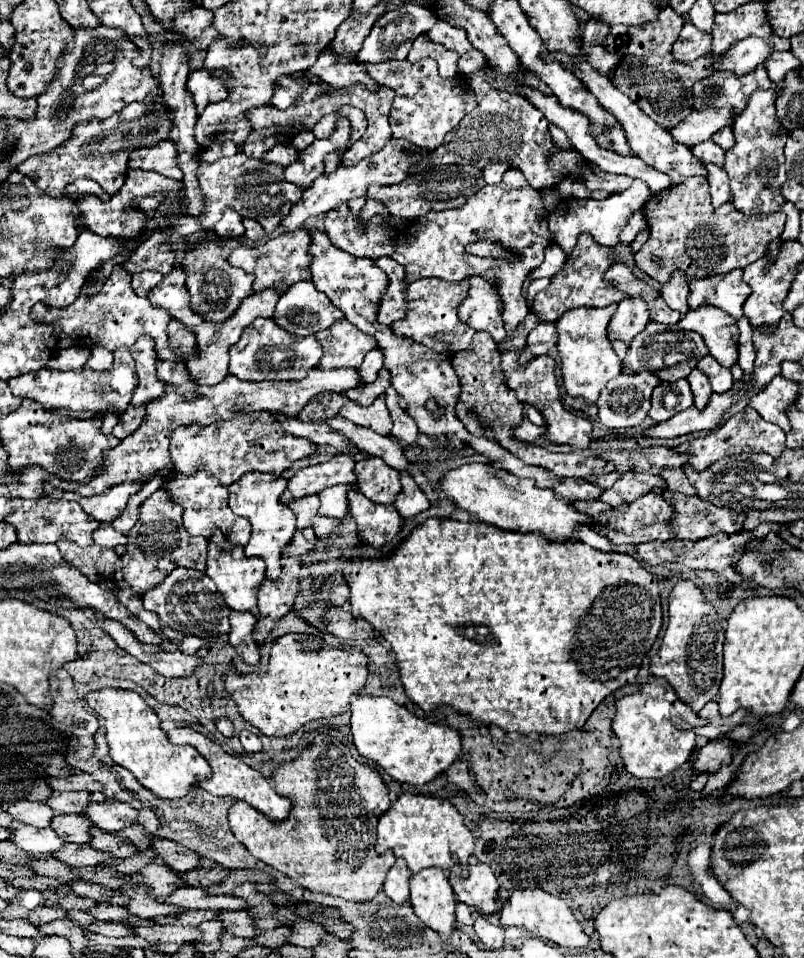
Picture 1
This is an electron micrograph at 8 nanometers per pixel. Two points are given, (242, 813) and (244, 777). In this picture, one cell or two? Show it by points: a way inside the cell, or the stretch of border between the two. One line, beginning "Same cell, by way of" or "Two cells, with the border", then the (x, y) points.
Two cells, with the border (235, 801), (247, 802), (252, 808), (267, 816), (271, 823), (281, 823)

